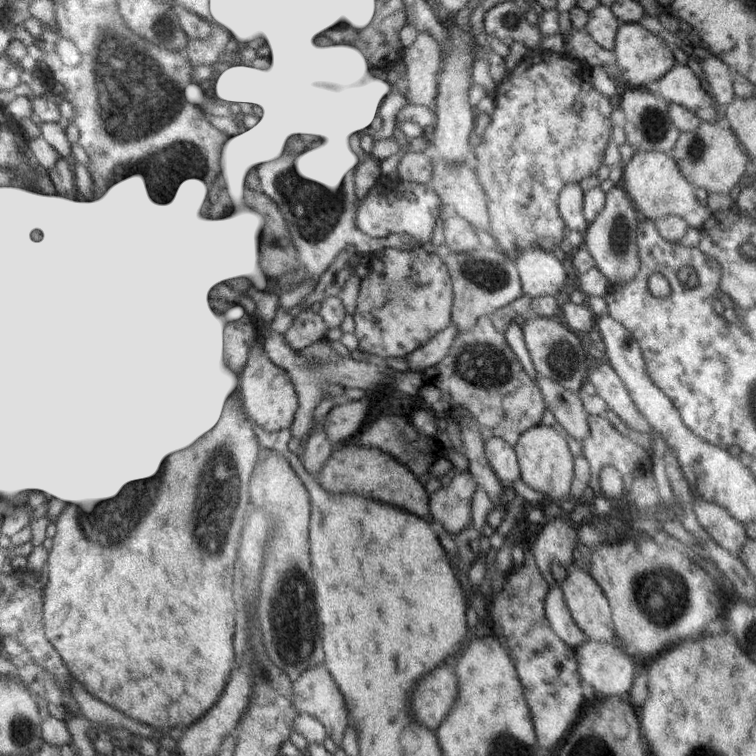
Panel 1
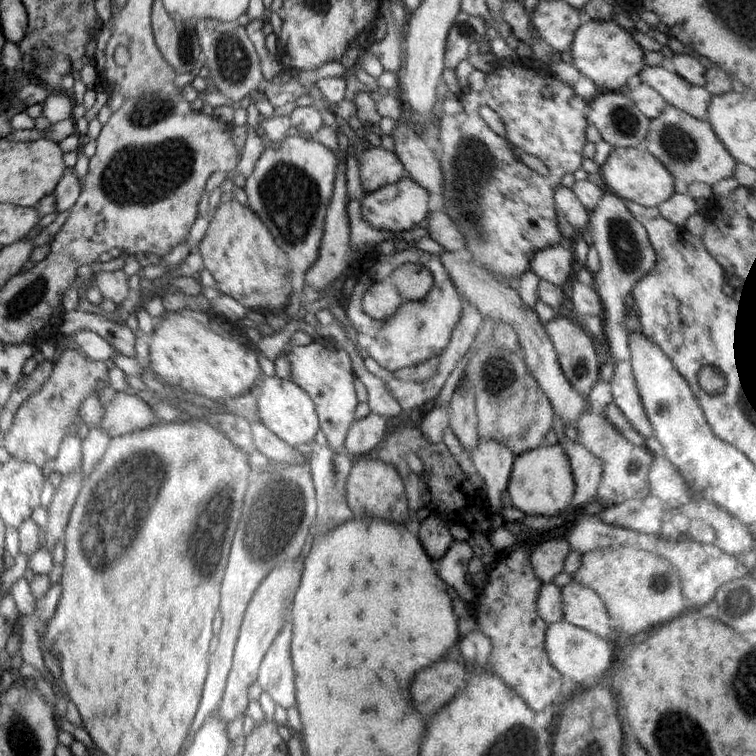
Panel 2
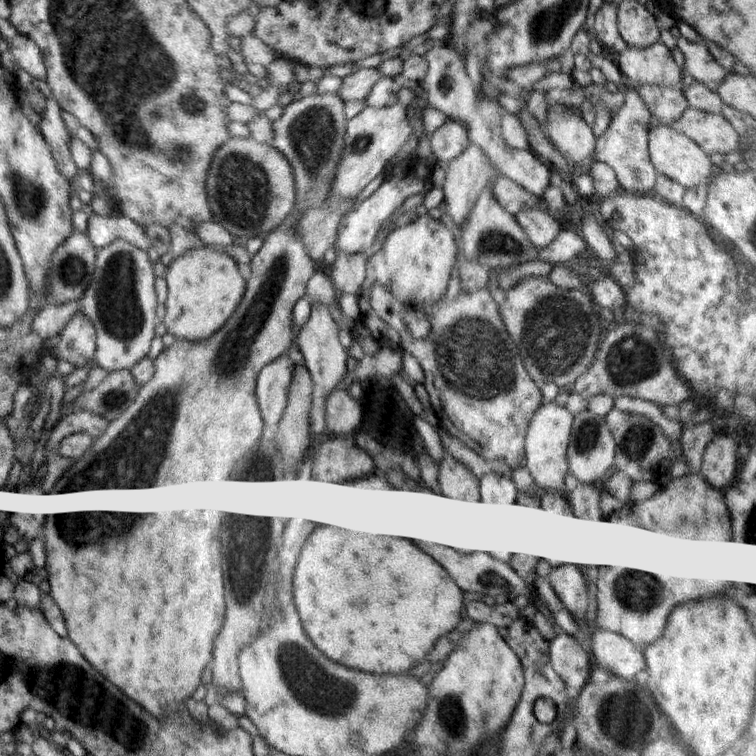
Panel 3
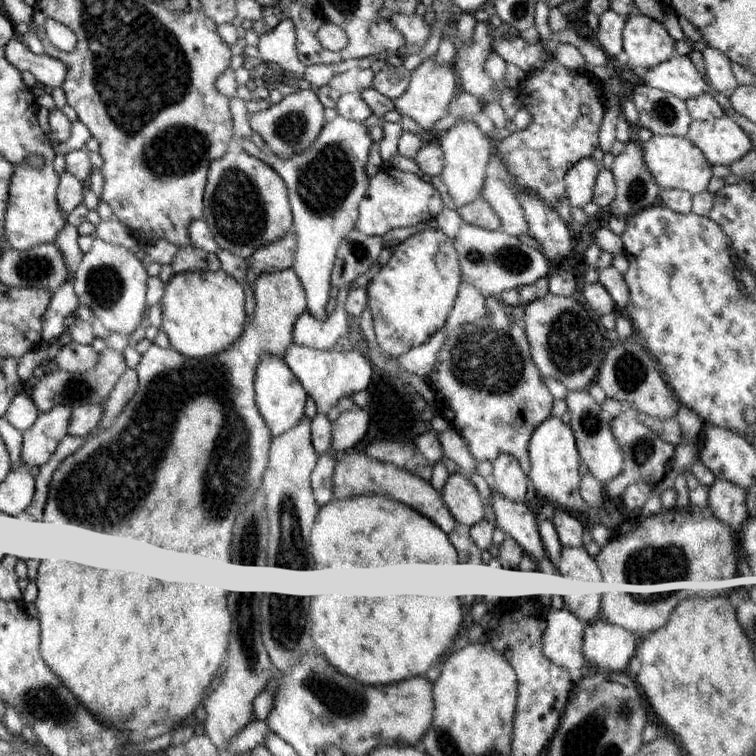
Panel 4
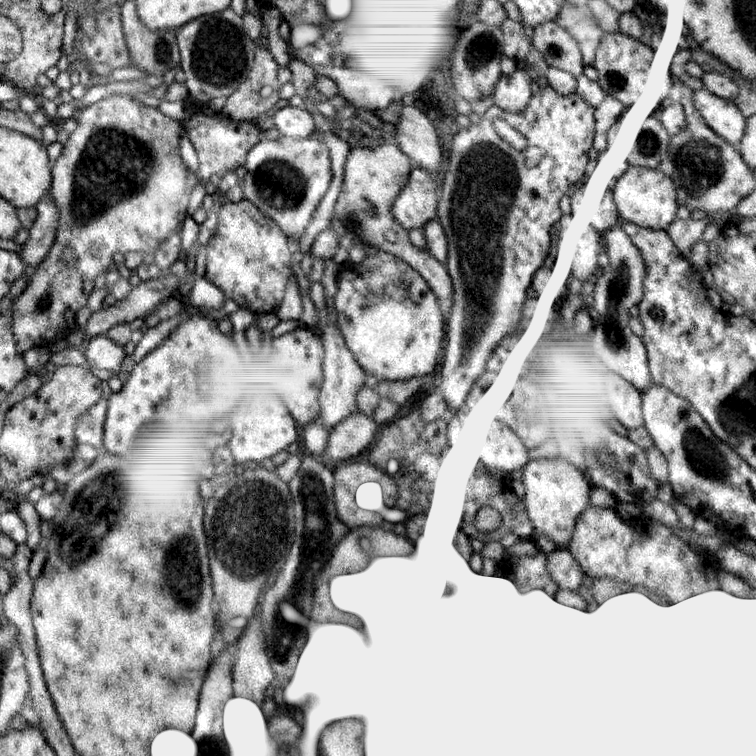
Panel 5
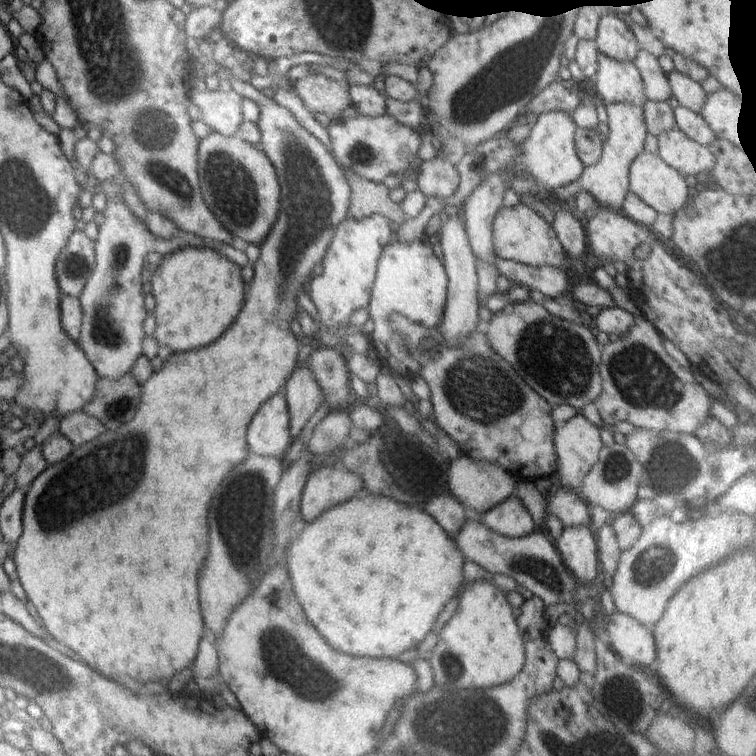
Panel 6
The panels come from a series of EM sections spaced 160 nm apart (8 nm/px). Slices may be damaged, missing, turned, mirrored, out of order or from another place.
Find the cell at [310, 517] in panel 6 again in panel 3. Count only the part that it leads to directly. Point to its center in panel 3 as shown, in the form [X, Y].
[338, 460]

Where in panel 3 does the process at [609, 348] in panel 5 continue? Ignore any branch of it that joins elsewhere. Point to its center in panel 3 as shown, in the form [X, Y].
[625, 148]

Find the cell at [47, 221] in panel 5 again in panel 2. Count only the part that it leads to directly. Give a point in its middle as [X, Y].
[67, 192]

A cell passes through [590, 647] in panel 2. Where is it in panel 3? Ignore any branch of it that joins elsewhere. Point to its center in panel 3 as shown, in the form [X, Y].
[615, 653]

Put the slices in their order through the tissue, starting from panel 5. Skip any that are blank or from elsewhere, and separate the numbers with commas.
5, 2, 1, 4, 3, 6

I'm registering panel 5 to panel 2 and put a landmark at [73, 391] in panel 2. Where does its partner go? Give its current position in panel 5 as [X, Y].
[70, 402]

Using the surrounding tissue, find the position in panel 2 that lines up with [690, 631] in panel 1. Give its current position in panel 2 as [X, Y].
[678, 602]

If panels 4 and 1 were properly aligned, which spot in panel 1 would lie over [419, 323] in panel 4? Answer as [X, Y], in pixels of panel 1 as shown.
[413, 326]

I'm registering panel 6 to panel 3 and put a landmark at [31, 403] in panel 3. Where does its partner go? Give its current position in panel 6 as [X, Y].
[19, 402]

